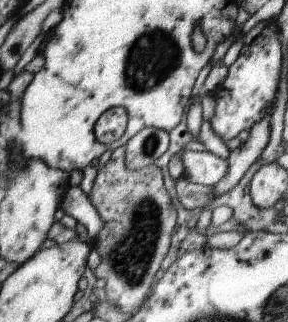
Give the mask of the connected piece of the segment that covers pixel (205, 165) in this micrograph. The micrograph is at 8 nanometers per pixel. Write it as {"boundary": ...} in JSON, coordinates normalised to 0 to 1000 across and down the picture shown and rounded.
{"boundary":[[[635,466],[625,484],[635,550],[653,568],[736,581],[792,531],[788,494],[764,494],[712,469]]]}

